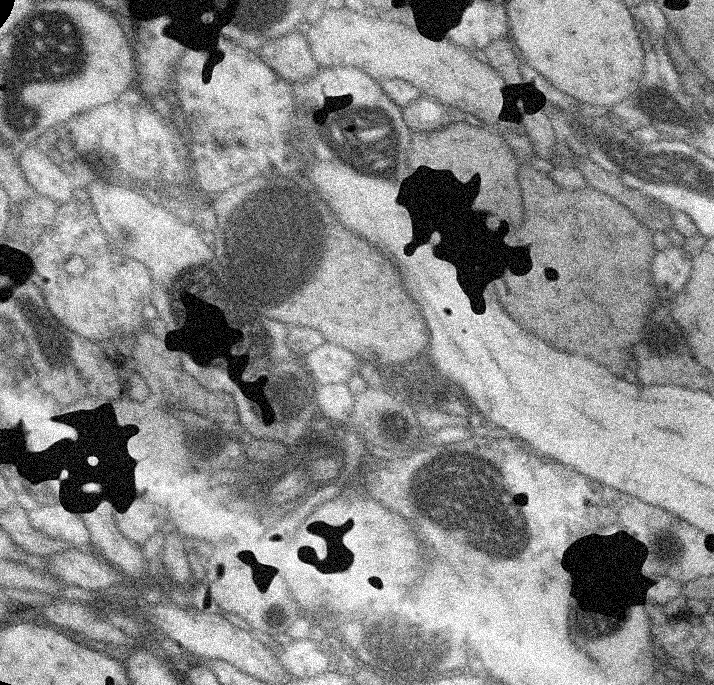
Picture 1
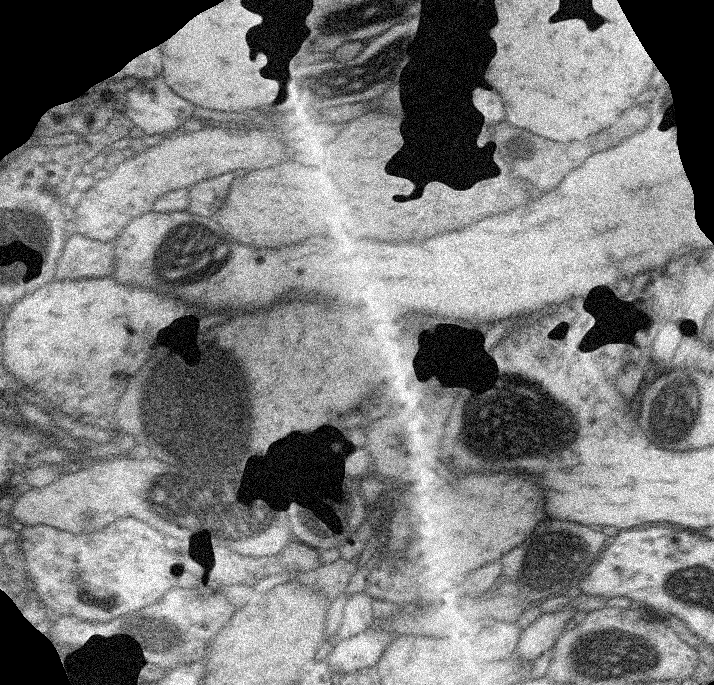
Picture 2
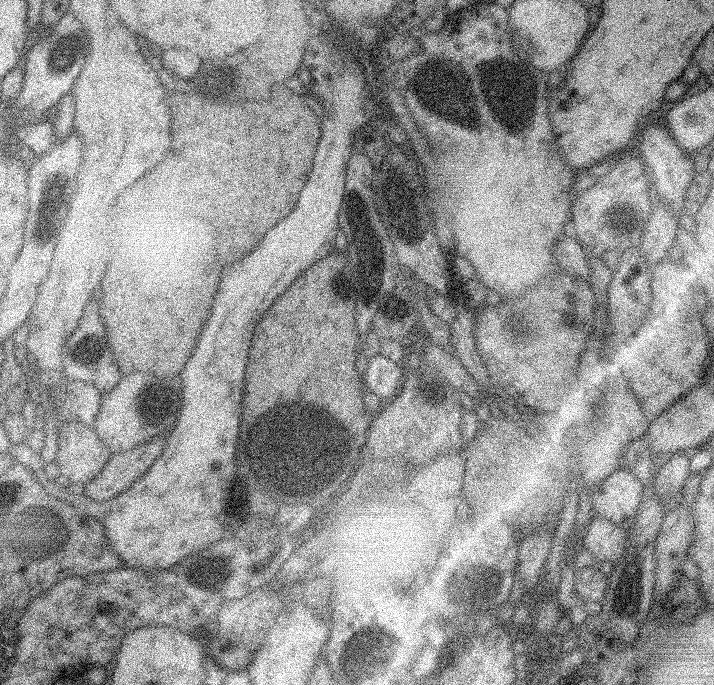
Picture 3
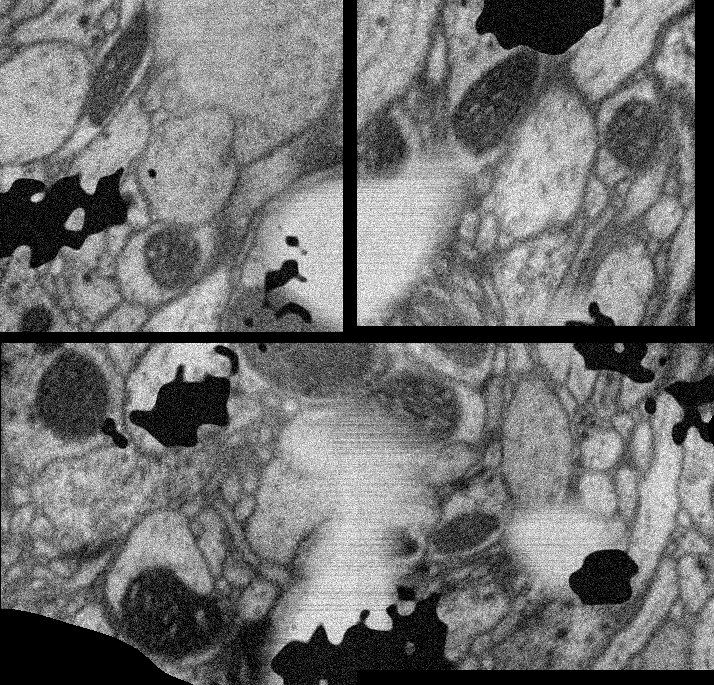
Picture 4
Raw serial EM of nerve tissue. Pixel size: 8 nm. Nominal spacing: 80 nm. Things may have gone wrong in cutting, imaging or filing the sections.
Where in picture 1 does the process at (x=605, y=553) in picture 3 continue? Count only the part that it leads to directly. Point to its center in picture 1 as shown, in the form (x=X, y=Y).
(x=55, y=521)

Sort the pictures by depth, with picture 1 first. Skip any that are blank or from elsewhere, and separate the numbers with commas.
1, 2, 4, 3

